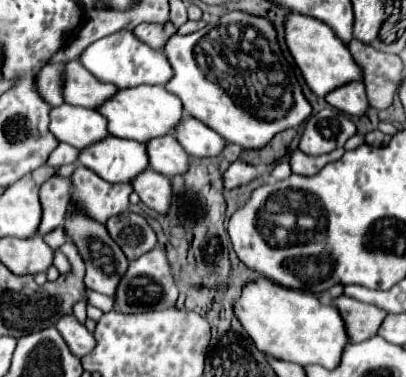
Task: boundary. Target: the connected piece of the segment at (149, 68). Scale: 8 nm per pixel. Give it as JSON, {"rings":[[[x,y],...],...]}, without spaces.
{"rings":[[[119,30],[113,32],[97,42],[93,42],[83,54],[81,54],[81,64],[101,82],[115,84],[117,88],[135,88],[141,84],[157,84],[165,86],[173,78],[173,68],[163,52],[157,52],[137,40],[131,30]]]}

